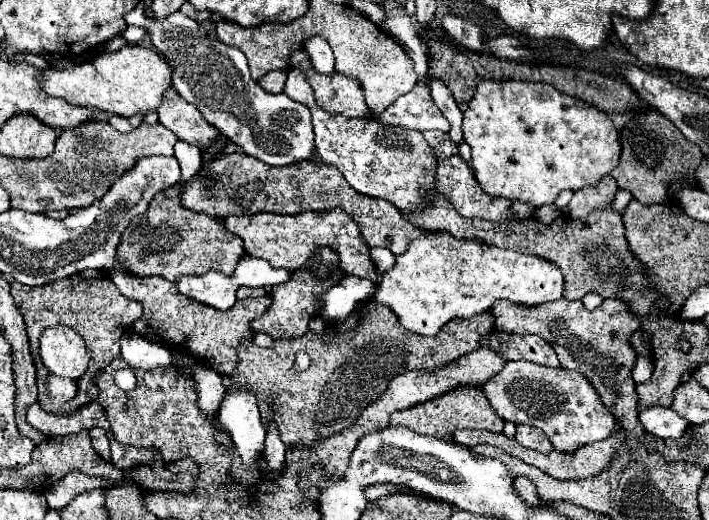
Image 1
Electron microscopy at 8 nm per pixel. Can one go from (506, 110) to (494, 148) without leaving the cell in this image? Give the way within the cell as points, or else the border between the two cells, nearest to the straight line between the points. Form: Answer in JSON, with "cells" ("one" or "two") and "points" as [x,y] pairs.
{"cells":"one","points":[[508,131]]}

